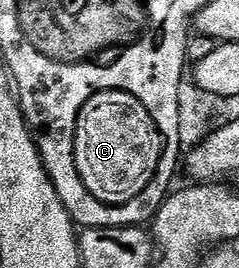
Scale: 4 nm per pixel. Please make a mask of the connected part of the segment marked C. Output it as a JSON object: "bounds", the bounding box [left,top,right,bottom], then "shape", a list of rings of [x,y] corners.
{"bounds":[75,89,163,206],"shape":[[[111,89],[95,93],[79,112],[78,123],[75,125],[75,165],[86,189],[108,206],[125,205],[145,190],[156,174],[163,147],[160,126],[154,123],[146,107],[128,92]]]}

